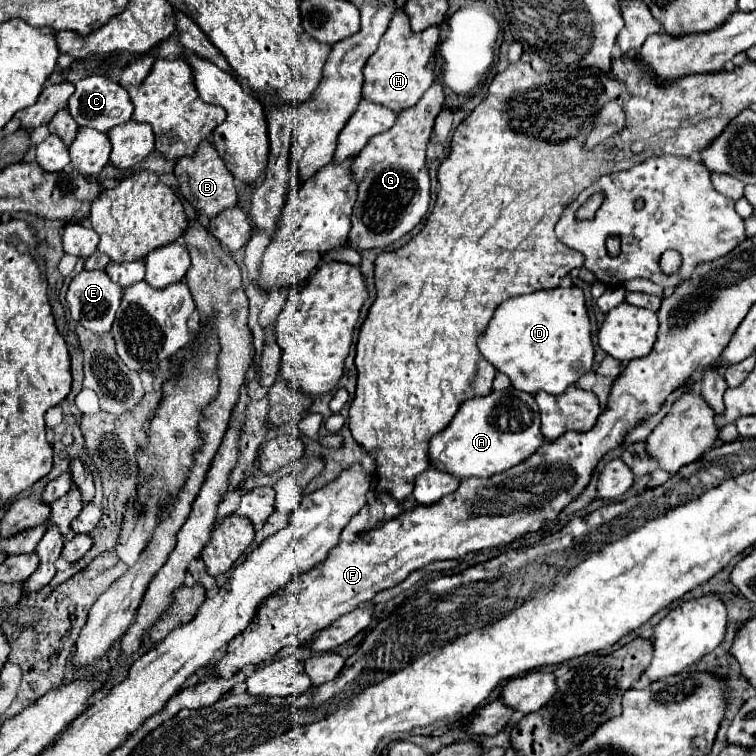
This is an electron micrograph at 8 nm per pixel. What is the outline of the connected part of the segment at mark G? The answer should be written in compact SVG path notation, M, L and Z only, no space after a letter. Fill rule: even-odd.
M435 83L417 105L403 109L395 125L369 139L353 163L353 177L359 181L357 203L353 207L353 227L349 243L357 249L385 249L407 235L429 209L429 175L425 167L425 145L435 117L443 109L445 87Z

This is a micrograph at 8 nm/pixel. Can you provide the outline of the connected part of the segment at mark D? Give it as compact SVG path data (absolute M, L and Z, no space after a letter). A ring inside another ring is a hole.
M555 287L533 291L529 295L511 297L499 305L487 331L479 337L479 349L489 363L493 363L501 373L505 373L513 387L535 395L537 391L547 391L551 395L561 395L567 387L575 385L577 379L593 369L593 341L591 341L591 321L585 307L585 293L579 287Z

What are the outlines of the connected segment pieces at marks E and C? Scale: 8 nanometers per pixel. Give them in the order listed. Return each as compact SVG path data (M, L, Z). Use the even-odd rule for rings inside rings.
M103 269L81 271L75 275L75 279L71 281L69 291L67 291L69 313L85 329L89 329L93 333L107 333L107 331L111 331L111 325L115 321L115 313L119 309L121 293L123 293L123 289L117 283L113 283Z
M87 75L75 83L75 93L69 97L69 113L81 127L93 127L107 133L119 123L125 123L133 115L133 103L129 93L105 75Z

